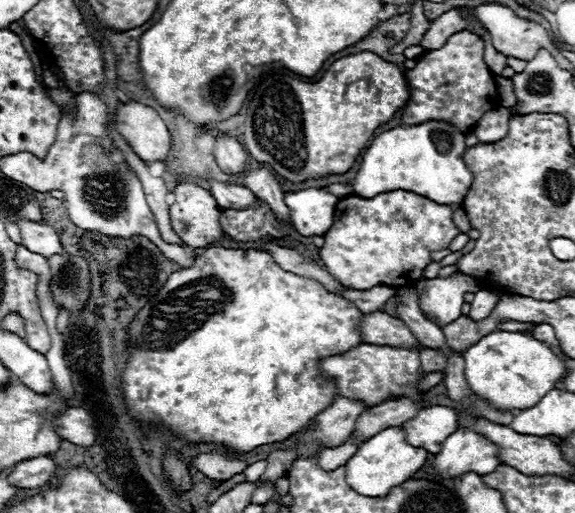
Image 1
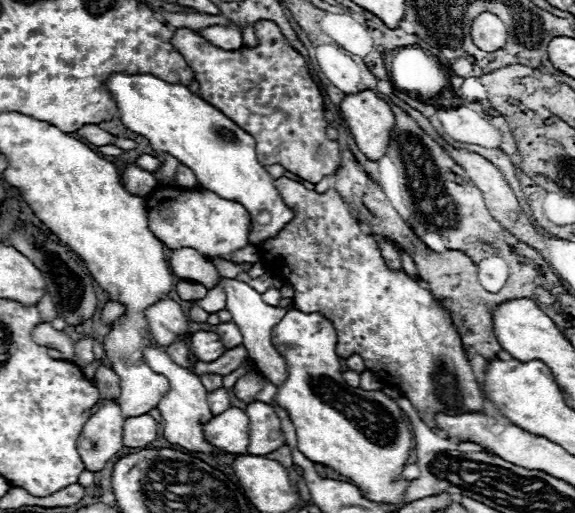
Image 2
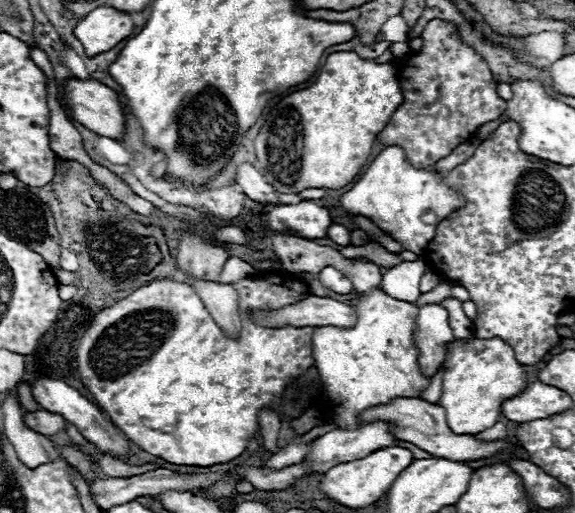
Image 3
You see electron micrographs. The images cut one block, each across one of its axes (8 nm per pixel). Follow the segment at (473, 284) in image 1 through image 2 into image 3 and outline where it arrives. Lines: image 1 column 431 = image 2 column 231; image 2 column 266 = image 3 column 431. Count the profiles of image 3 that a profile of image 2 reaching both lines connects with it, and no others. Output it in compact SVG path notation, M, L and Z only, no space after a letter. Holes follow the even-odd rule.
M440 304L420 306L416 324L418 324L418 332L414 334L414 338L416 338L416 346L420 350L420 354L418 354L418 366L420 366L420 370L422 370L422 374L426 378L432 378L438 372L438 368L442 366L442 362L444 362L444 344L450 342L450 340L454 340L452 328L448 324L448 312Z

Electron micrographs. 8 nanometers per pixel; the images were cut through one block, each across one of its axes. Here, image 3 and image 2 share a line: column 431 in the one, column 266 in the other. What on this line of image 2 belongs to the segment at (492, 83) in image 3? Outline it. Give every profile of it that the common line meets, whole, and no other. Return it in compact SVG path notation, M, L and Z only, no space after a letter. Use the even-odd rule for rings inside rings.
M270 20L254 24L260 46L238 50L220 50L200 38L198 32L178 28L172 46L192 66L200 82L200 98L232 118L242 130L256 138L260 164L282 164L306 182L318 184L340 168L340 144L328 140L328 122L324 120L324 98L312 80L306 60L284 40L280 28Z

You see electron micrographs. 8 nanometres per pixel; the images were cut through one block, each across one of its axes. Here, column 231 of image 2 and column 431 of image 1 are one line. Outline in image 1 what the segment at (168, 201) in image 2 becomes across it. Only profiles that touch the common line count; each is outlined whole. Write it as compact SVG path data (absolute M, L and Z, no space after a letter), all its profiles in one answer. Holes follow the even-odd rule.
M406 190L382 192L374 198L344 196L336 204L332 228L324 234L320 258L346 288L368 290L378 284L410 288L432 262L432 252L448 248L460 234L452 222L452 212L448 204L438 204Z

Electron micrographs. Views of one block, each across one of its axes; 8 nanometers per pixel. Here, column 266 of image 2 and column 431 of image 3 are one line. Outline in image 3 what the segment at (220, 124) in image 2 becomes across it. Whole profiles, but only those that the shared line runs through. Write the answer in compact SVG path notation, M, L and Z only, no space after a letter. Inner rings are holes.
M388 146L372 160L352 190L342 194L340 204L350 216L370 218L380 230L420 256L426 244L434 238L438 222L442 222L452 210L464 206L466 202L456 190L450 190L440 180L440 174L408 164L400 146ZM424 216L434 216L434 222L424 222Z

